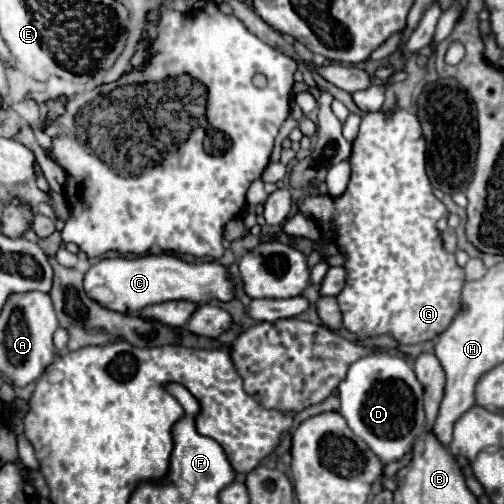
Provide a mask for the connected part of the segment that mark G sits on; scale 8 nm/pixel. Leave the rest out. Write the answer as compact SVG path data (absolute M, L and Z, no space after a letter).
M397 108L391 116L385 110L365 114L351 152L351 178L345 192L337 198L329 194L305 196L299 202L299 212L309 216L321 230L321 236L331 236L345 256L345 288L337 296L343 314L343 328L357 338L371 338L389 334L397 344L419 344L433 340L461 310L461 288L465 272L457 264L455 254L443 248L437 230L439 218L447 212L445 204L433 194L427 176L427 144L421 132L421 122L415 112Z

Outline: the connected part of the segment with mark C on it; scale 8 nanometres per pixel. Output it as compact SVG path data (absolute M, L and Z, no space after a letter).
M171 254L99 260L87 270L83 278L83 288L91 300L121 314L137 314L145 306L169 300L189 300L197 304L207 304L213 298L227 302L235 296L233 282L229 280L227 270L219 262L189 264Z

